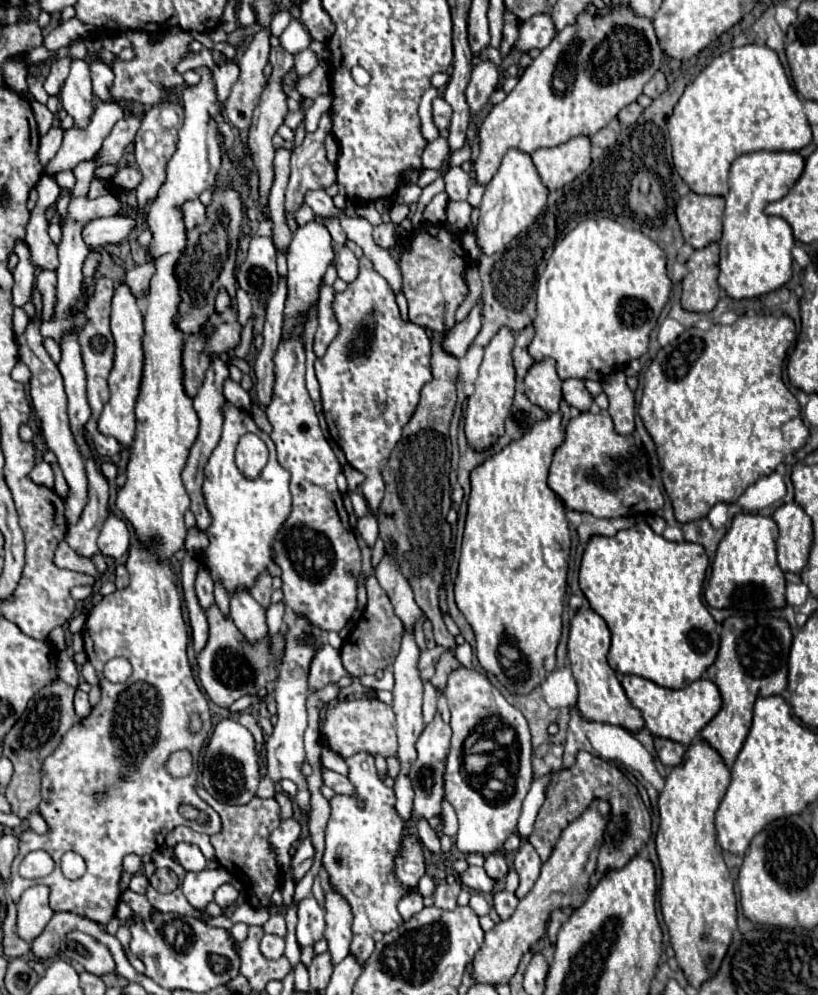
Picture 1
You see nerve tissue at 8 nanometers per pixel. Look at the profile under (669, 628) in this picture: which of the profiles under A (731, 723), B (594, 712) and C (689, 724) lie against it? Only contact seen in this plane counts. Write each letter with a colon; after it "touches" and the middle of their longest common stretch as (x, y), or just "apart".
A: touches (717, 651)
B: touches (610, 640)
C: touches (659, 684)

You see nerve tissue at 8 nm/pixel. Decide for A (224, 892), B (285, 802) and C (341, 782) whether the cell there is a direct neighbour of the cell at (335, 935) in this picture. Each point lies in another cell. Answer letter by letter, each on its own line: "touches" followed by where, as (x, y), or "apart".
A: apart
B: apart
C: apart

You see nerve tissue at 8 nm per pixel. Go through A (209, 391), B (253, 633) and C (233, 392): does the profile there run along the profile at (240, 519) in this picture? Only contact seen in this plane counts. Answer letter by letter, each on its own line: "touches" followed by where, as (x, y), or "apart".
A: touches (205, 465)
B: touches (239, 591)
C: touches (237, 406)

